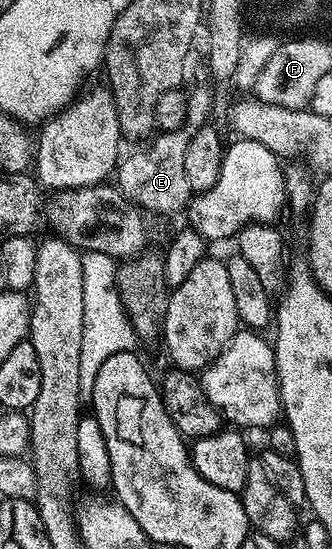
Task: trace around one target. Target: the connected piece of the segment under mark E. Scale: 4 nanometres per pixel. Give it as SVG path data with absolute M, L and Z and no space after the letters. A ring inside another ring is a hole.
M191 91L187 97L187 124L176 131L156 134L144 151L122 160L117 167L117 186L126 199L144 212L156 211L171 215L188 206L193 198L189 177L185 177L185 149L198 127L208 126L211 115L211 95L207 91ZM152 142L152 143L151 143ZM151 143L151 144L150 144ZM127 159L127 160L126 160Z

